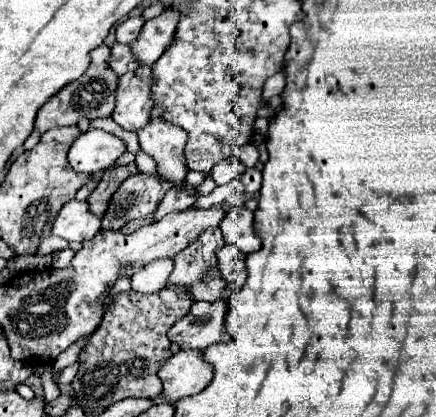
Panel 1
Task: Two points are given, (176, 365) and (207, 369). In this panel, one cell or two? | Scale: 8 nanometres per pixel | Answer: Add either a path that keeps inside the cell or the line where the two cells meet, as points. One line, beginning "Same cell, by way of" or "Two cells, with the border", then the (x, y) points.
Same cell, by way of (175, 370)

